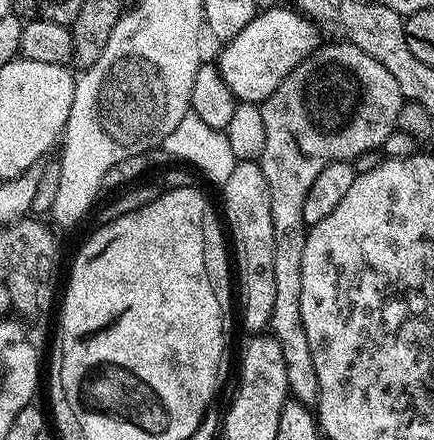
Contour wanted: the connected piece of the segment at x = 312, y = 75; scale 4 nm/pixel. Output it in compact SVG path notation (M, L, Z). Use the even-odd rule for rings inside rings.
M341 42L316 49L308 59L289 76L261 104L262 122L266 125L266 146L258 161L262 174L266 174L266 186L270 186L270 215L274 218L274 310L270 335L282 346L282 362L286 362L286 382L291 399L315 409L320 403L318 373L314 371L314 357L310 354L310 342L306 339L306 326L302 326L302 250L306 250L309 225L302 218L302 206L306 202L306 190L330 162L352 161L366 150L383 149L386 138L397 131L398 110L406 103L394 74L374 62L370 54L358 50L358 46Z

